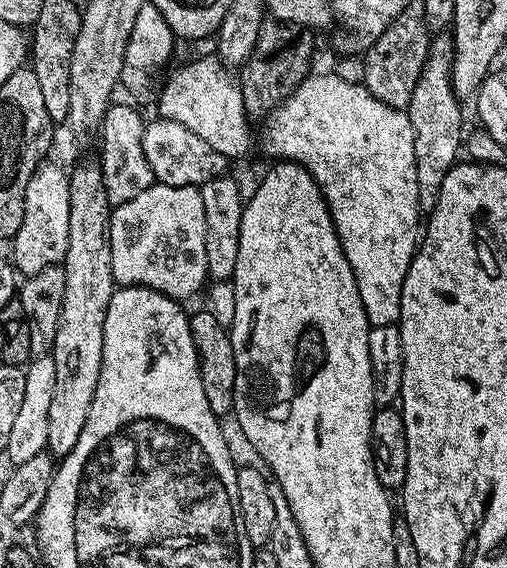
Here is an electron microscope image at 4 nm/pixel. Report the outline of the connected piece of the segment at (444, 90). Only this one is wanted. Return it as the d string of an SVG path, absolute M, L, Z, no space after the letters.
M441 33L430 42L423 73L419 73L419 81L415 81L415 93L411 93L407 108L411 129L415 133L415 177L419 181L419 201L421 211L425 213L433 210L443 185L443 177L447 177L454 163L458 162L457 150L460 152L463 147L463 103L453 91L452 72L453 41L448 34Z

